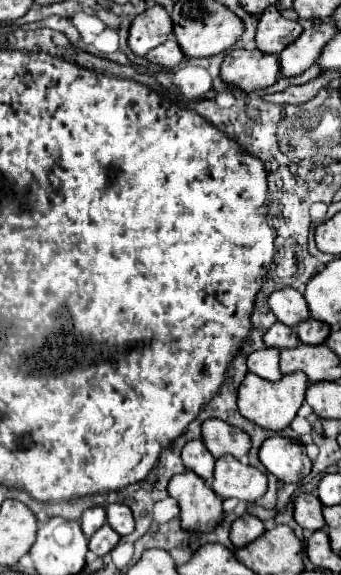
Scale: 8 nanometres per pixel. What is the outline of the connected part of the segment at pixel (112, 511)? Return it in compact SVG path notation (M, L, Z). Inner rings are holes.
M109 504L105 508L107 512L107 524L121 536L125 534L131 534L133 528L135 528L135 522L133 522L133 512L129 510L129 506L125 504Z

